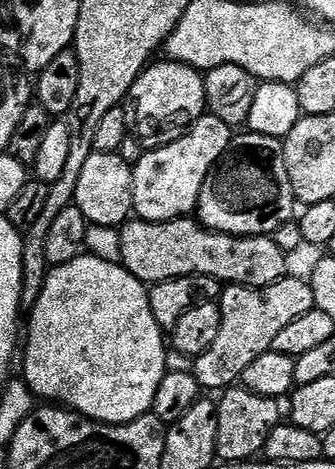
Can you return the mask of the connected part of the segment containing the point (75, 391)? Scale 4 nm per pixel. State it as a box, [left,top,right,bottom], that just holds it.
[21,254,168,424]

